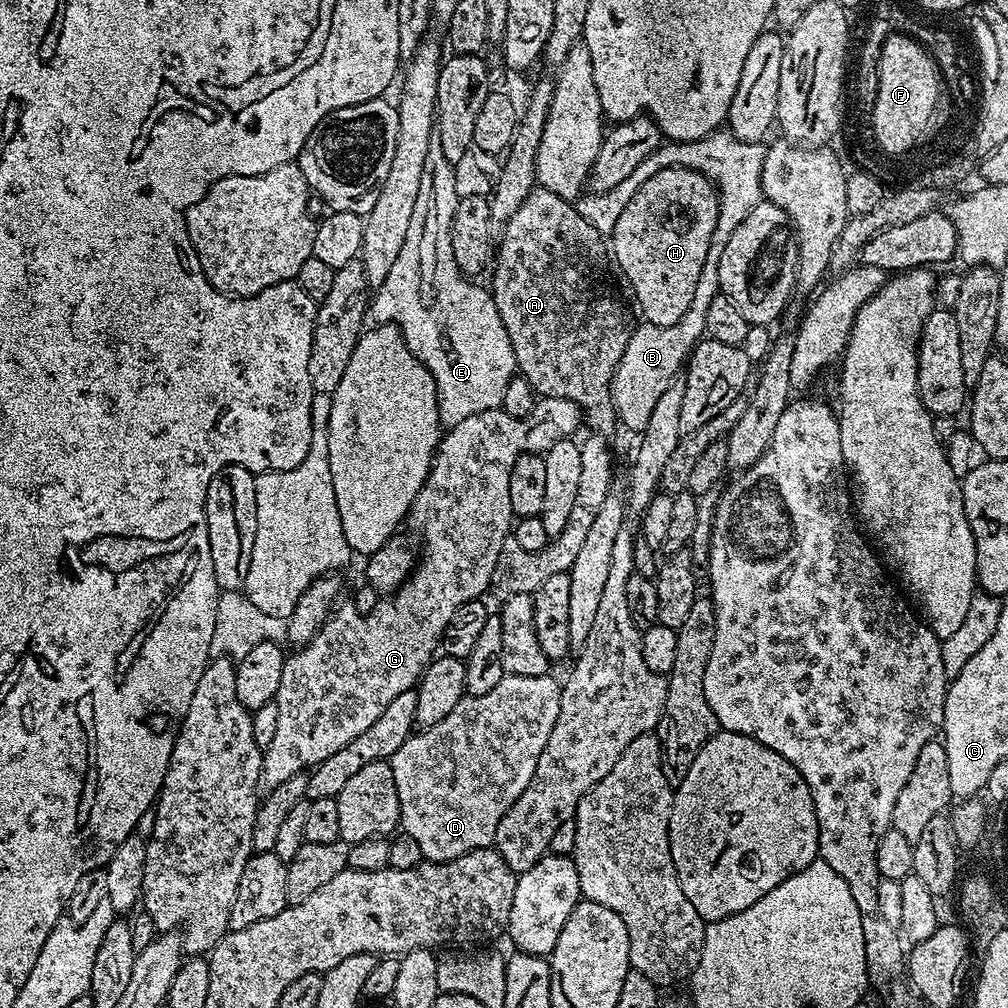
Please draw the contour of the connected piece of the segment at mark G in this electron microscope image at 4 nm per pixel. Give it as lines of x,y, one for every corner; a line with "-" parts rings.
546,396
537,399
534,410
529,416
514,418
499,407
494,410
486,410
482,414
474,414
470,418
458,422
458,426
447,429
441,435
440,444
436,448
436,457
432,460
432,468
428,472
428,477
422,486
422,490
418,490
418,498
414,498
412,509
410,509
406,517
407,527
412,527
420,535
420,544
424,547
421,552
419,549
418,559
415,561
412,571
408,573
408,579
387,598
381,599
376,608
370,610
370,614
365,616
351,602
341,603
329,616
327,622
316,631
314,638
299,650
296,650
293,656
291,653
285,659
282,666
282,682
278,682
278,690
274,701
276,725
272,728
272,737
269,738
268,744
266,740
266,747
263,749
264,761
260,771
261,789
273,788
280,785
281,782
286,782
286,778
290,778
294,774
308,772
315,768
323,760
330,758
330,754
335,754
337,750
342,750
342,746
346,746
346,742
354,742
354,738
358,738
358,734
363,734
365,730
370,730
370,726
374,726
374,721
381,716
382,710
386,710
386,706
390,706
390,702
394,702
394,698
398,698
398,694
415,689
425,668
432,663
437,655
440,640
444,637
444,631
446,630
446,622
450,622
450,617
454,614
454,610
458,610
458,606
462,606
465,602
481,599
485,595
483,592
487,593
489,591
494,566
498,562
498,554
502,554
502,542
506,542
506,538
514,527
514,517
510,506
510,470
514,466
514,462
526,452
535,452
537,454
548,452
554,442
575,437
577,435
575,432
579,428
582,428
582,413
577,404
570,402
566,398
550,398

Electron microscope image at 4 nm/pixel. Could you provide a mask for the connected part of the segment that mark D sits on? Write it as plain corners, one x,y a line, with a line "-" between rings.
506,674
502,678
502,682
498,682
498,686
494,686
494,690
477,696
465,694
458,702
458,706
454,706
454,710
450,710
450,714
446,714
446,718
442,718
442,722
434,722
434,726
417,731
409,736
406,742
402,742
402,746
398,746
390,763
394,774
394,786
398,786
399,827
404,834
418,842
425,861
453,860
470,850
491,848
495,845
498,822
502,822
506,810
510,810
510,806
514,806
514,802
518,802
522,790
526,790
526,786
530,786
536,773
538,758
542,754
542,750
546,750
546,742
550,742
550,730
554,730
554,722
558,722
562,684
559,679
556,681
554,676
552,674
547,676
509,676

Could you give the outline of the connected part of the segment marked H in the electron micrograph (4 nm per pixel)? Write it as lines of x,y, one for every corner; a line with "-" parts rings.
688,168
661,170
627,203
610,235
614,264
624,271
645,321
674,326
690,310
711,234
718,223
720,193
702,173

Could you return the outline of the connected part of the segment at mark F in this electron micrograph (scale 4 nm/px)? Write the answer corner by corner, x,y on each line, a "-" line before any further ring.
907,34
887,36
880,47
877,98
870,112
876,115
874,129
879,133
879,141
891,148
909,146
918,142
918,134
926,130
928,112
933,112
934,102
937,102
936,74
939,69
927,49
916,38

